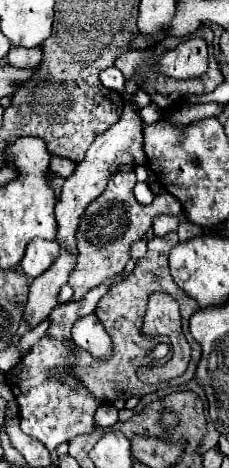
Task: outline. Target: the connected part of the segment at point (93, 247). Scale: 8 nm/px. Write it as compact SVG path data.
M122 170L116 172L106 190L100 194L100 198L96 198L84 212L82 216L82 224L80 224L80 234L82 234L82 244L80 244L80 254L78 254L78 264L70 274L68 284L74 288L74 298L72 300L80 300L84 298L84 294L88 290L92 290L94 286L102 284L104 280L120 274L126 266L126 262L130 260L130 244L136 240L142 240L146 230L152 226L152 218L156 214L171 214L178 216L182 206L180 202L168 194L163 192L155 196L154 202L148 206L142 206L134 200L132 188L136 184L136 174L134 170Z

